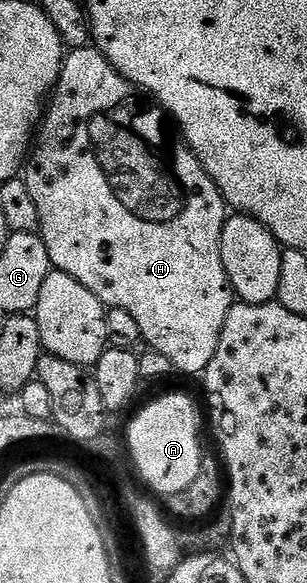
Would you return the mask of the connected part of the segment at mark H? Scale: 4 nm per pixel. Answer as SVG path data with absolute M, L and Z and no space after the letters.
M91 45L73 49L65 57L60 78L55 89L50 94L50 101L43 111L34 145L27 156L26 165L22 171L26 188L30 188L30 196L38 208L40 239L46 244L46 252L50 252L50 260L55 269L74 276L98 300L108 308L122 308L134 316L140 329L140 337L151 349L162 352L166 360L170 360L173 371L181 370L184 374L203 375L204 369L214 360L214 352L218 352L218 340L222 336L222 328L226 324L226 316L232 311L234 295L232 286L228 283L226 268L222 264L222 228L224 221L230 217L229 207L220 190L210 180L206 168L194 156L194 152L178 133L177 127L170 121L163 106L155 98L149 96L139 86L126 80L112 67L110 60Z

